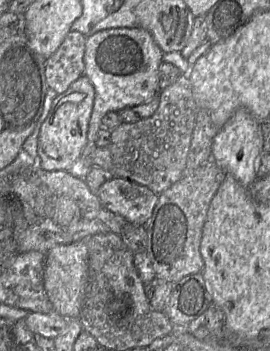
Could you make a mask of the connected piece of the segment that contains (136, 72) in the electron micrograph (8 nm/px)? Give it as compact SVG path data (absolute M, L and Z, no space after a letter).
M141 27L113 28L88 36L84 75L94 87L95 100L79 172L93 167L90 165L90 158L97 148L102 119L108 112L138 106L159 95L159 66L163 62L163 54L150 32Z

